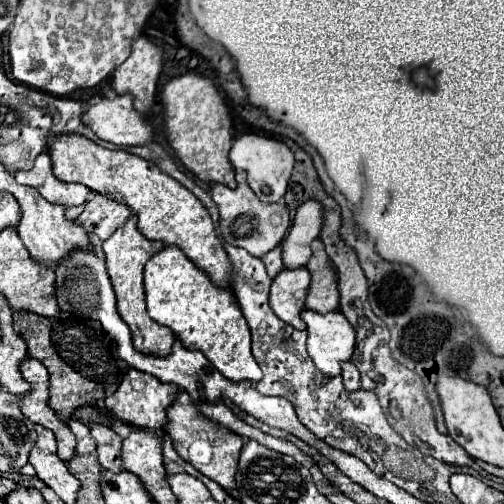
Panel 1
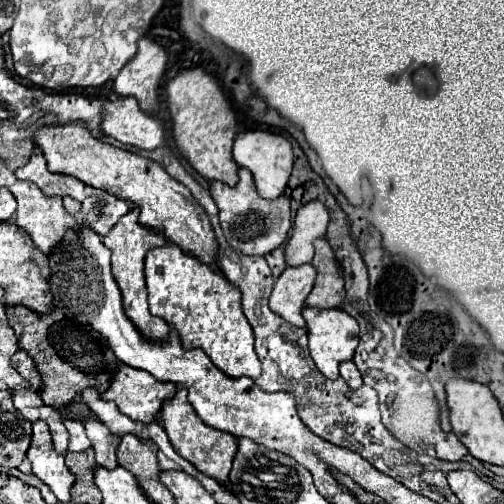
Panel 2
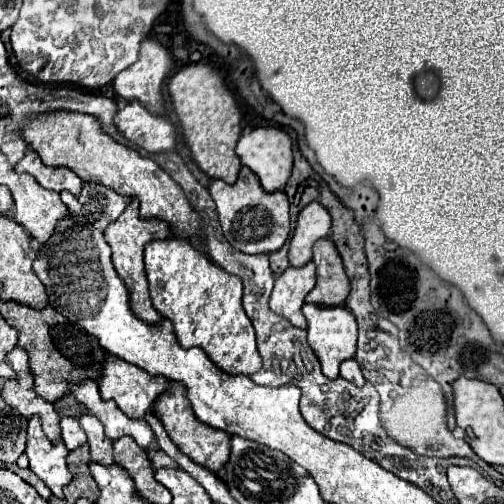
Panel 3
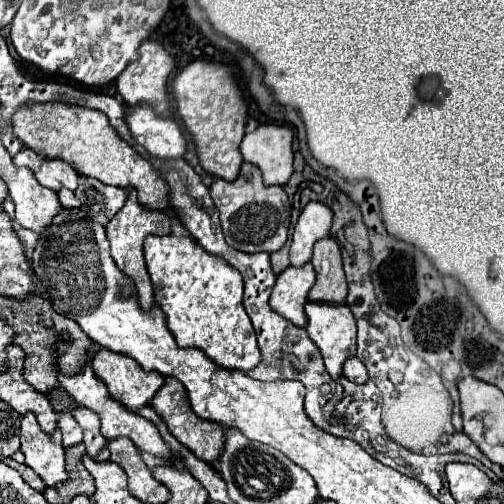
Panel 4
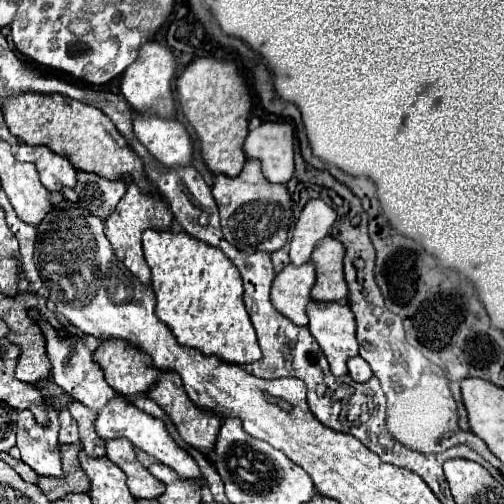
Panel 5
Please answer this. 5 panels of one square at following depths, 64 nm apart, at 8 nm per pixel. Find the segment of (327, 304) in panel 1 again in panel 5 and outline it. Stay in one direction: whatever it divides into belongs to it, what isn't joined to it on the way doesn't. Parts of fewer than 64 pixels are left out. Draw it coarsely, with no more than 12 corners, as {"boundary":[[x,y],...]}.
{"boundary":[[322,238],[312,254],[312,300],[340,302],[348,296],[344,246]]}

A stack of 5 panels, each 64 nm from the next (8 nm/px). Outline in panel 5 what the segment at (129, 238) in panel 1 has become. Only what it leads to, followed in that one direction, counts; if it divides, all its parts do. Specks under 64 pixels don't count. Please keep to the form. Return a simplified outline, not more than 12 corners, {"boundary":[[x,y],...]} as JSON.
{"boundary":[[128,184],[104,232],[126,268],[150,284],[140,236],[170,230],[158,194]]}

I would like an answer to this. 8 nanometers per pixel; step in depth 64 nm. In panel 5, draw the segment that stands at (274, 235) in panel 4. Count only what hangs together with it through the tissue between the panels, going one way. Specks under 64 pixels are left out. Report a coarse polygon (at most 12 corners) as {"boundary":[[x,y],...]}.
{"boundary":[[246,160],[212,192],[224,238],[242,252],[286,244],[292,198]]}

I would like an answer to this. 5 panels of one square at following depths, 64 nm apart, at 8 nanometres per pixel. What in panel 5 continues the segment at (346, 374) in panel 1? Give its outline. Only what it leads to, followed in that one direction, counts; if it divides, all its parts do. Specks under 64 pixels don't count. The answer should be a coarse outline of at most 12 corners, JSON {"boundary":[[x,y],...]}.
{"boundary":[[362,356],[348,360],[350,378],[368,382],[370,364]]}

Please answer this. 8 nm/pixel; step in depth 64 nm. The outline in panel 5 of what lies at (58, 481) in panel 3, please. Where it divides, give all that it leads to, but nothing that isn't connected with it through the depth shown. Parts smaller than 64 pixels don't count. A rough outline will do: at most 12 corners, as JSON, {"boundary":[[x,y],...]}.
{"boundary":[[18,412],[16,446],[40,476],[62,476],[58,412]]}

